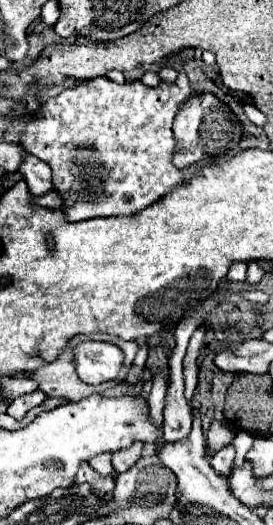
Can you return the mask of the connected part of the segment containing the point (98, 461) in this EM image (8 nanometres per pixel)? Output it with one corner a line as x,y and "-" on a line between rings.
103,452
99,456
93,456
91,458
91,466
95,470
99,470
99,474
109,474
109,476
117,476
117,472
113,470
111,466
111,454
109,452

